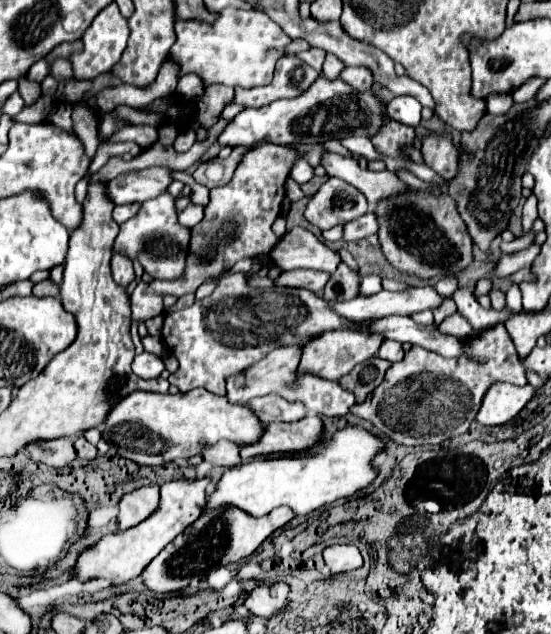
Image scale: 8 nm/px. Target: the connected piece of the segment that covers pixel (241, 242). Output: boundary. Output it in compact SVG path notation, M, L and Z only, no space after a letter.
M264 144L242 154L242 160L234 172L234 178L218 188L210 190L210 202L204 212L204 220L192 228L190 260L186 260L186 274L180 280L166 282L154 280L150 284L140 282L132 292L132 322L146 322L162 314L164 294L182 296L194 292L202 282L216 280L218 274L232 268L238 260L268 252L278 236L270 230L272 222L280 216L284 202L284 180L290 176L294 164L302 160L302 154L290 146Z

